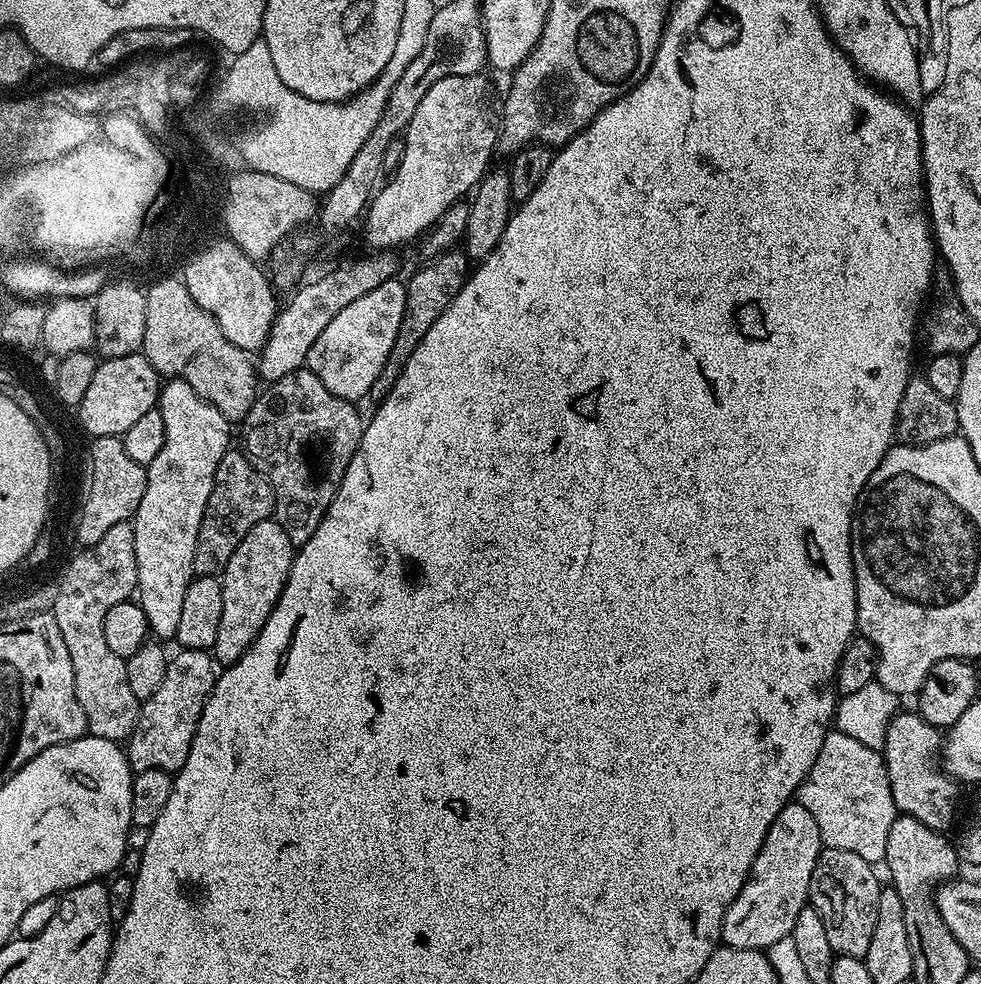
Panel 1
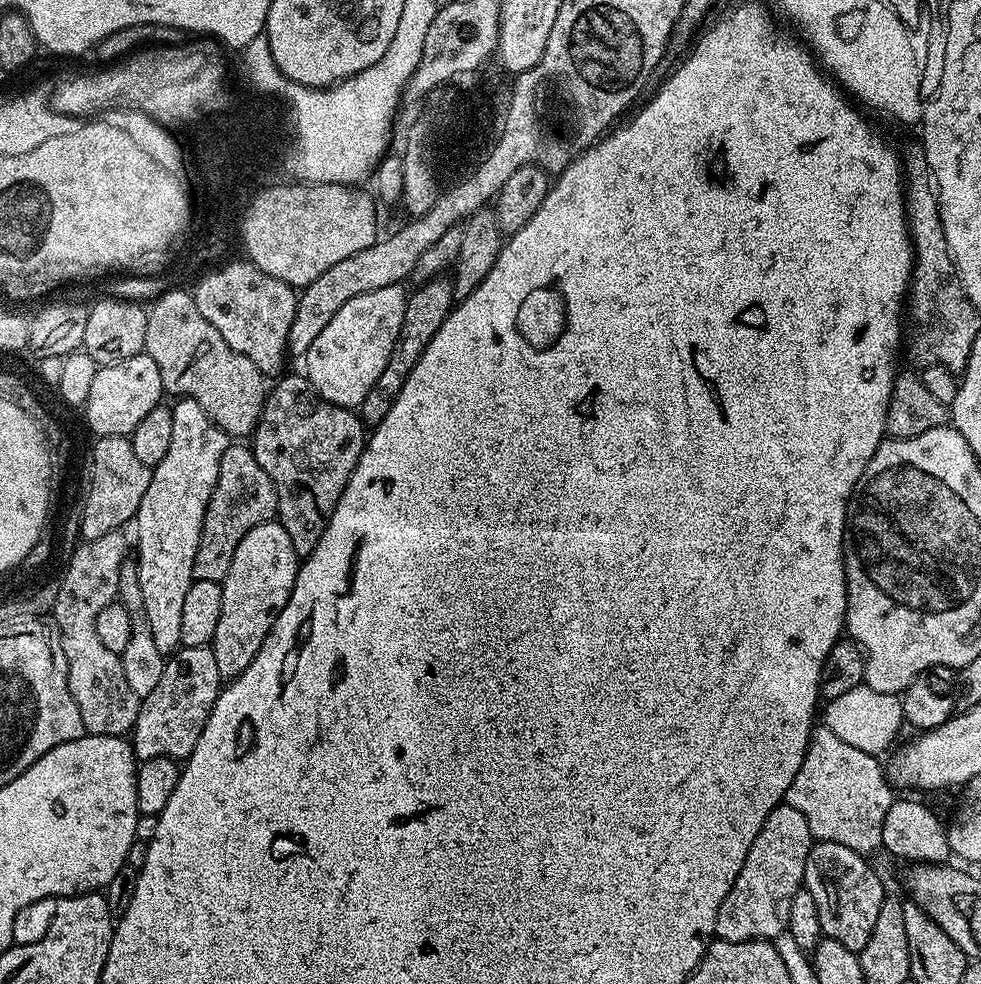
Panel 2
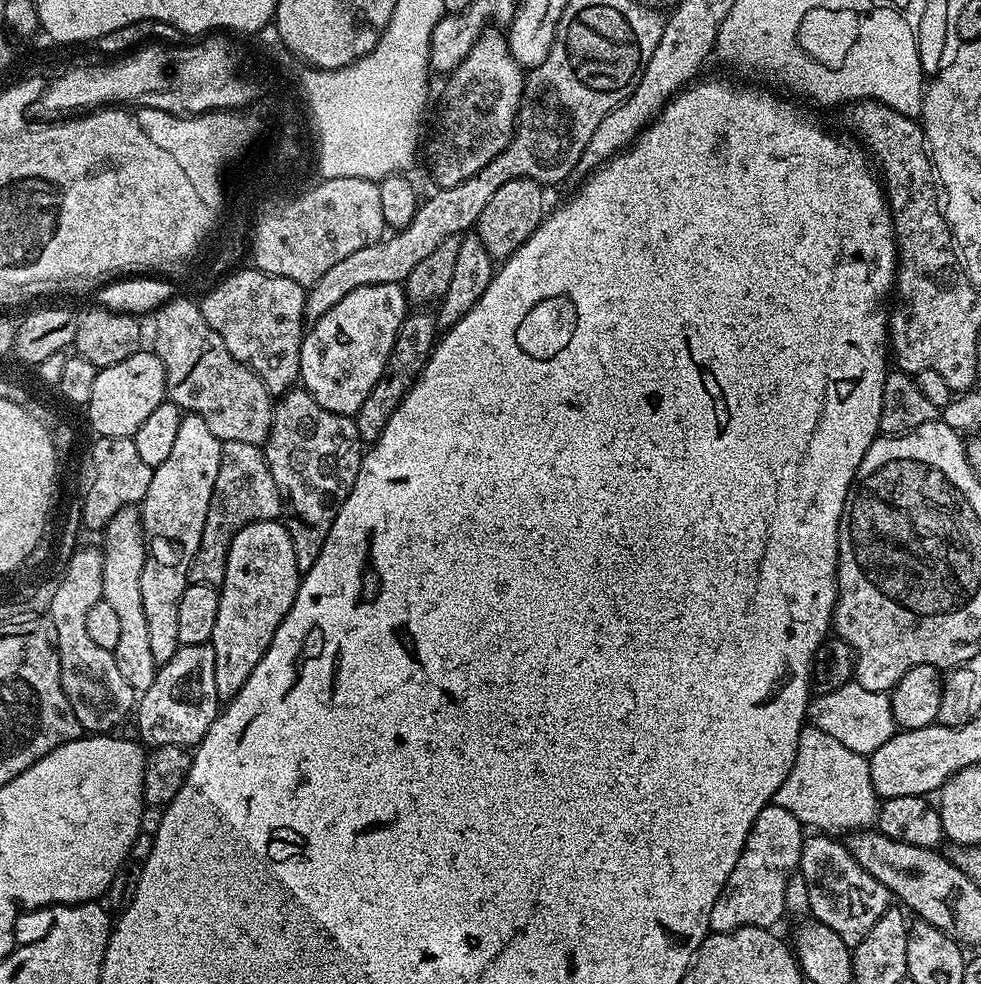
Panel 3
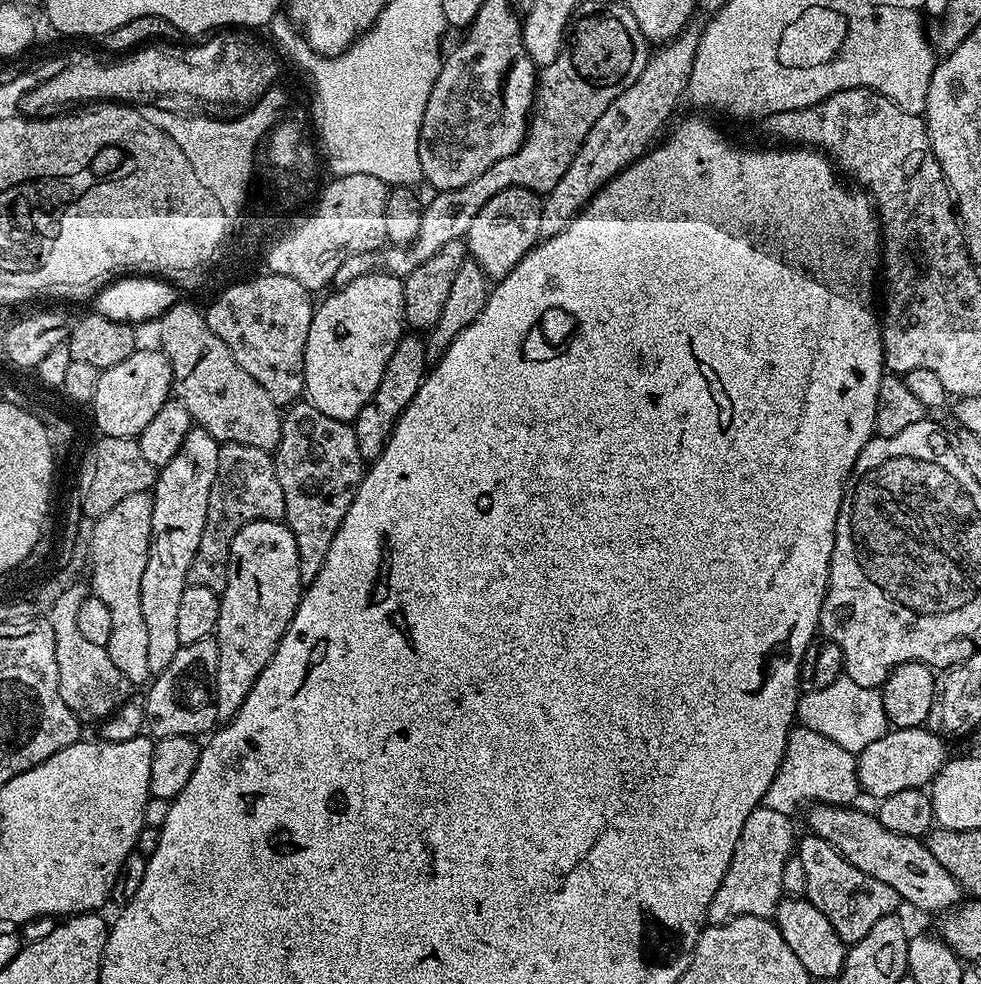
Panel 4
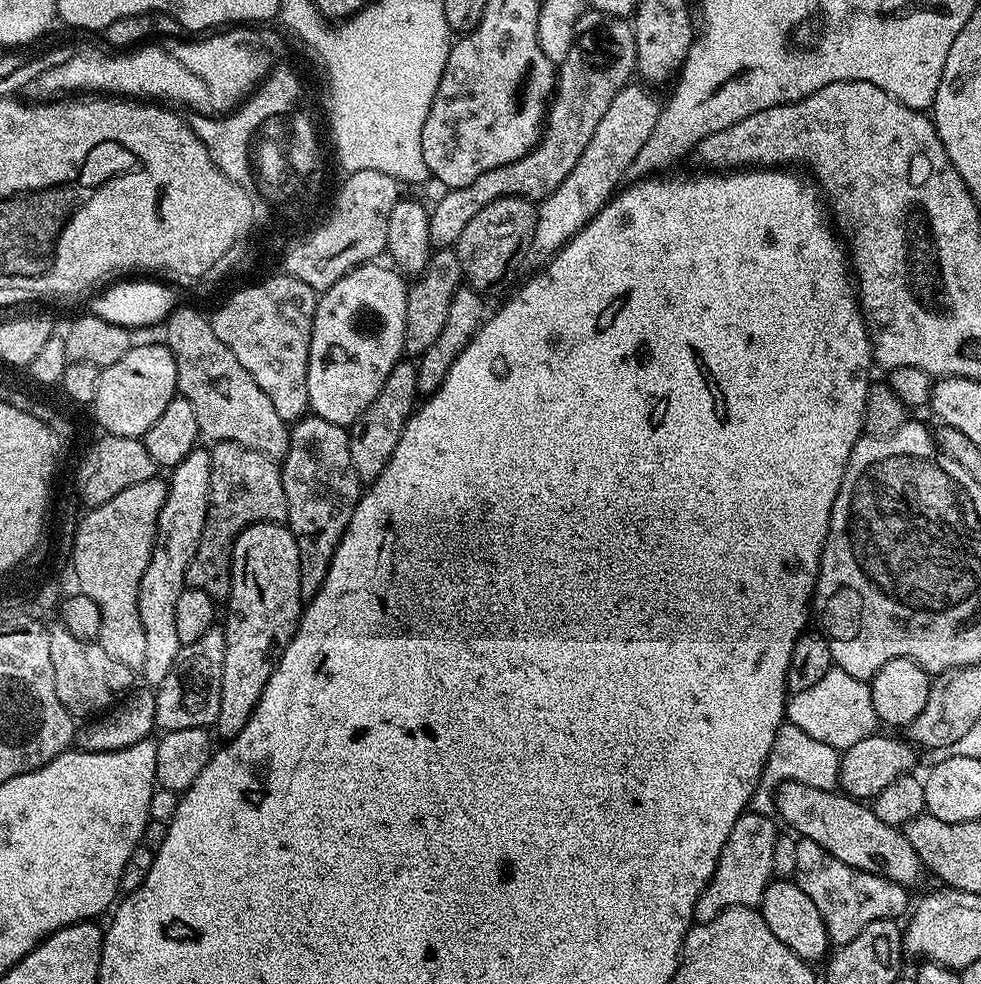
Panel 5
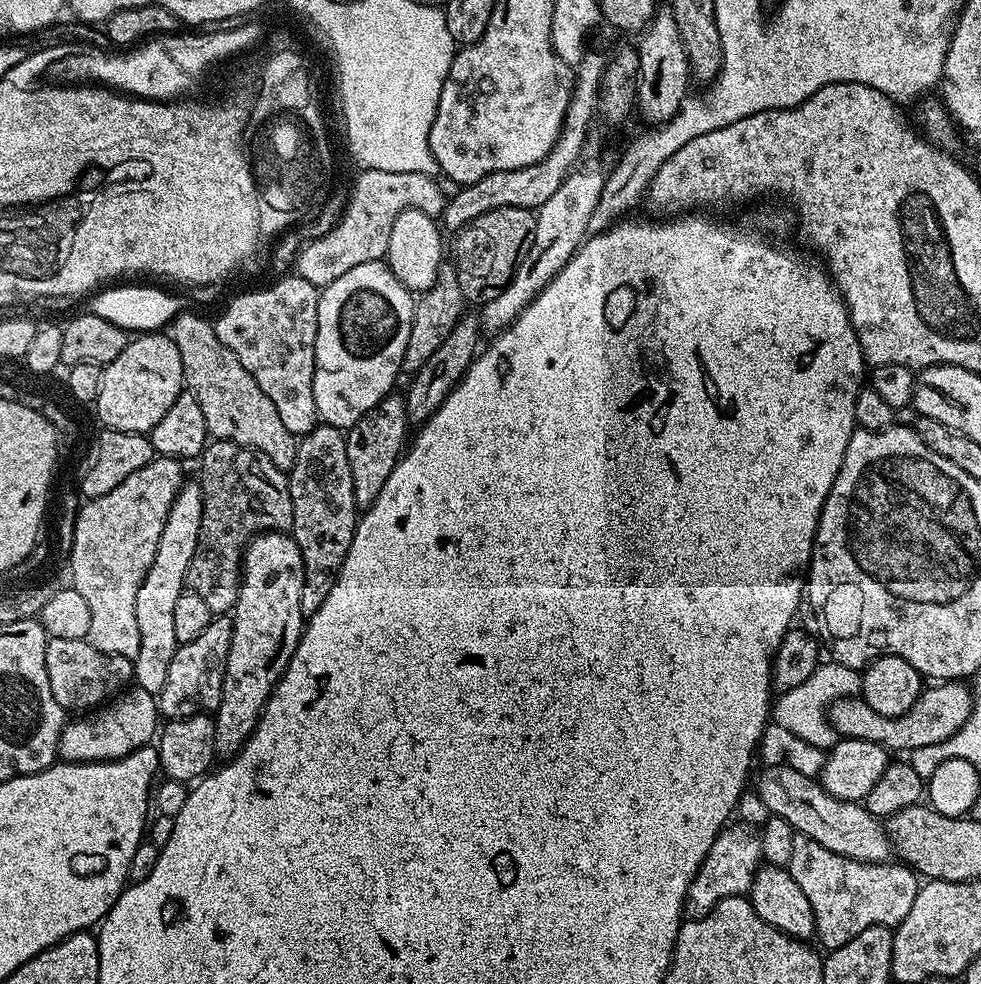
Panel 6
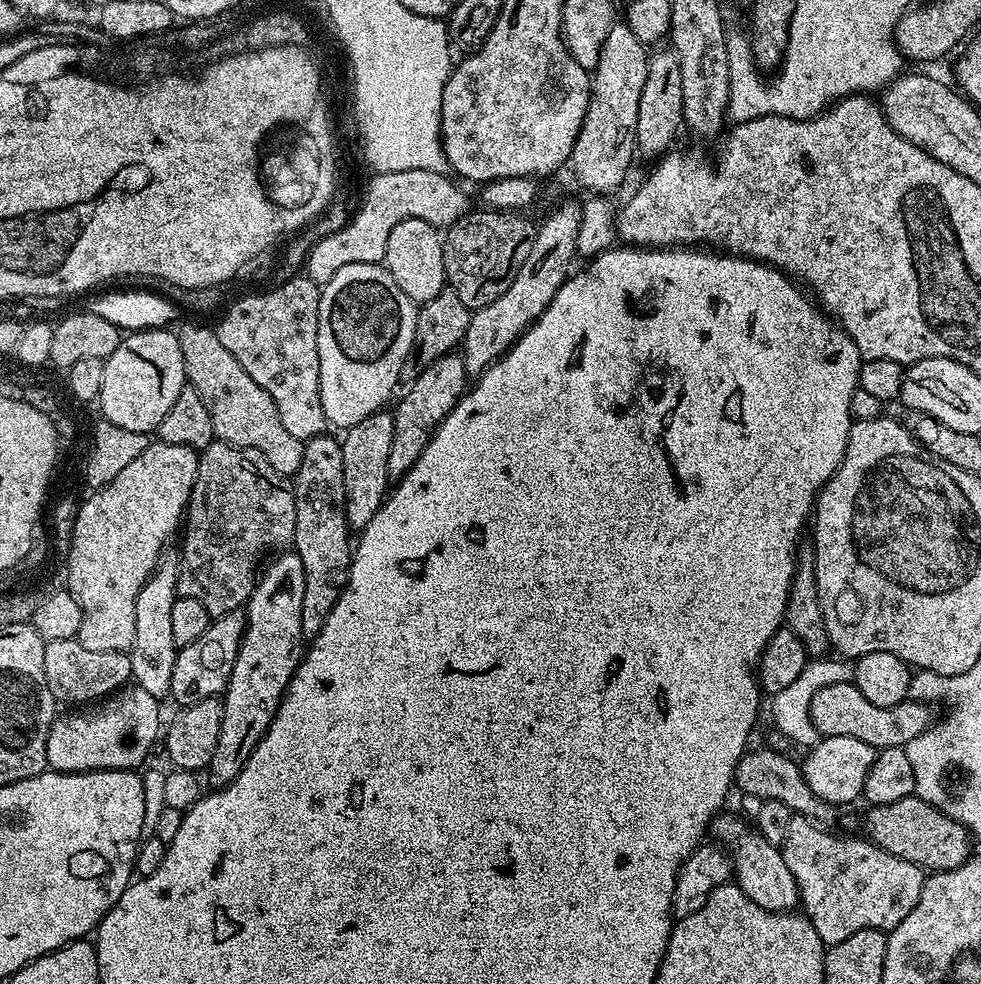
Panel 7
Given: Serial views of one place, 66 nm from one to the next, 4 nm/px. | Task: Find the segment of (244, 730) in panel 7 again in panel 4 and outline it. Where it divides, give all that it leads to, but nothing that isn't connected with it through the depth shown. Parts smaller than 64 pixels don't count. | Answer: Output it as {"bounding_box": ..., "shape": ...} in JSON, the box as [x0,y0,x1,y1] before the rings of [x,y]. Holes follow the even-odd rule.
{"bounding_box":[214,520,301,722],"shape":[[[259,520],[242,526],[242,530],[238,530],[238,534],[234,534],[234,542],[230,542],[226,590],[219,593],[220,609],[214,633],[214,639],[218,646],[217,721],[227,722],[233,720],[238,714],[242,702],[246,702],[246,694],[250,694],[254,682],[258,682],[258,674],[262,674],[262,670],[266,670],[274,650],[278,650],[278,642],[282,638],[282,634],[286,634],[286,630],[298,610],[301,595],[298,546],[287,523],[279,520]]]}

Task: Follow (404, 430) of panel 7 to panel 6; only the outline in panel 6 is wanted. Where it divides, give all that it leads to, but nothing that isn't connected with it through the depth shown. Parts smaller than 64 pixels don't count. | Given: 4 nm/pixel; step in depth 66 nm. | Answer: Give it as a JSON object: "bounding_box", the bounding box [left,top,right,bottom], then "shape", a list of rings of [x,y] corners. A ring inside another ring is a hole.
{"bounding_box":[404,314,482,421],"shape":[[[465,314],[461,316],[459,322],[454,326],[454,330],[450,330],[446,342],[442,342],[442,346],[438,346],[438,350],[434,350],[433,356],[426,358],[426,362],[422,362],[418,371],[411,373],[409,380],[412,381],[409,382],[408,392],[406,391],[404,396],[409,421],[429,420],[438,410],[438,406],[442,406],[442,402],[446,402],[446,398],[452,393],[456,383],[466,374],[466,370],[477,355],[476,338],[481,334],[482,325],[479,315]]]}

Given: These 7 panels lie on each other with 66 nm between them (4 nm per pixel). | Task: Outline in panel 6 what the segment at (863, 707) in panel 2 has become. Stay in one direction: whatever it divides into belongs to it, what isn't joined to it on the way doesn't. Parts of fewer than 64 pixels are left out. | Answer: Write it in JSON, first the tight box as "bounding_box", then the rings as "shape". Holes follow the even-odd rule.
{"bounding_box":[770,662,861,750],"shape":[[[822,662],[799,686],[794,690],[786,690],[775,697],[770,713],[771,719],[778,726],[790,730],[802,738],[802,742],[810,742],[810,746],[818,746],[825,750],[832,748],[838,739],[836,732],[828,722],[828,708],[847,696],[860,695],[861,673],[850,666],[842,666],[835,662]]]}

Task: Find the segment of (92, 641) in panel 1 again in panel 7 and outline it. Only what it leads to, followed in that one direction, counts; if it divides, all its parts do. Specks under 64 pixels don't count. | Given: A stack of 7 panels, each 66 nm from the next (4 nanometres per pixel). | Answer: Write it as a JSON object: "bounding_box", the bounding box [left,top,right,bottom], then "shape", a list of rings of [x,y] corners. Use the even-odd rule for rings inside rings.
{"bounding_box":[44,639,132,706],"shape":[[[79,639],[50,640],[44,645],[46,686],[57,702],[64,706],[88,706],[99,702],[125,687],[132,680],[128,652],[86,650]]]}

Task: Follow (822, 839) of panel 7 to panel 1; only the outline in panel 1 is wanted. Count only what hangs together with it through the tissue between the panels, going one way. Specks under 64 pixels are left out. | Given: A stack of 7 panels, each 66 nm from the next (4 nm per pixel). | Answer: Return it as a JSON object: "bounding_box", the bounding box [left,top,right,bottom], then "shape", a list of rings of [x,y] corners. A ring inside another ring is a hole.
{"bounding_box":[808,848,882,958],"shape":[[[824,848],[820,853],[810,878],[808,895],[811,907],[822,914],[822,926],[826,926],[826,935],[836,956],[863,958],[866,950],[870,950],[882,887],[876,871],[873,865],[858,858],[858,854],[850,854],[850,850]]]}

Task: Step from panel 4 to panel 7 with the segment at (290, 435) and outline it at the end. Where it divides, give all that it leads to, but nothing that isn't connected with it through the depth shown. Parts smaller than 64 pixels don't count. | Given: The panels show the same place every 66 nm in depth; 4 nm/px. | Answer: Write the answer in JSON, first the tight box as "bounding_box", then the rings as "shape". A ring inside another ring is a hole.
{"bounding_box":[292,434,354,638],"shape":[[[325,434],[305,443],[302,466],[298,466],[296,471],[292,493],[296,495],[292,544],[298,558],[302,558],[302,570],[306,574],[306,594],[302,594],[302,630],[305,637],[314,638],[344,593],[354,555],[353,541],[348,541],[346,478],[342,474],[342,446],[337,437]]]}

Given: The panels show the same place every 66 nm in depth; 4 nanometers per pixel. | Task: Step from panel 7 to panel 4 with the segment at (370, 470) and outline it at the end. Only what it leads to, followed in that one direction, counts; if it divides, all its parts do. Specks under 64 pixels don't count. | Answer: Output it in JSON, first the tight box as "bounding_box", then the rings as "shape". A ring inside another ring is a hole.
{"bounding_box":[354,334,430,462],"shape":[[[405,334],[400,337],[394,354],[390,354],[390,362],[386,362],[386,370],[382,370],[382,382],[378,382],[378,390],[374,390],[370,402],[366,402],[366,406],[362,406],[362,410],[356,415],[354,427],[358,450],[365,462],[377,460],[384,452],[392,427],[396,425],[406,406],[410,406],[414,394],[418,394],[424,377],[428,375],[430,361],[424,349],[425,343],[425,337],[420,334]]]}

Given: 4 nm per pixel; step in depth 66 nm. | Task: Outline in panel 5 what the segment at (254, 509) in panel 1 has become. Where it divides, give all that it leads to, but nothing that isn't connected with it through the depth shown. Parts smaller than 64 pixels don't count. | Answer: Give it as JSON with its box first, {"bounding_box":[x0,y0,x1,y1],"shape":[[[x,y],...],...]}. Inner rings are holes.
{"bounding_box":[187,440,288,602],"shape":[[[218,440],[211,445],[212,465],[210,466],[210,482],[208,483],[208,509],[206,510],[206,522],[202,526],[202,538],[198,538],[198,550],[194,550],[194,558],[188,567],[187,587],[197,588],[198,590],[206,590],[206,594],[210,594],[210,598],[217,602],[224,602],[228,599],[228,592],[232,589],[232,551],[234,550],[234,542],[236,536],[242,534],[242,530],[246,530],[251,524],[279,524],[287,521],[288,503],[286,502],[286,490],[282,490],[282,478],[280,477],[280,469],[277,461],[272,460],[266,454],[262,454],[258,450],[250,450],[241,444],[235,444],[229,440]]]}

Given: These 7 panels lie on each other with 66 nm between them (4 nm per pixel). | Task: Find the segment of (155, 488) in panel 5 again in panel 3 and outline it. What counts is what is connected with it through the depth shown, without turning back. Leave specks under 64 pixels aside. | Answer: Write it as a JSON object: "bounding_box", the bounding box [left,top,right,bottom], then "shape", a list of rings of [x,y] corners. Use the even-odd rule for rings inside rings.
{"bounding_box":[103,506,158,694],"shape":[[[133,506],[118,510],[118,514],[114,514],[114,518],[110,518],[108,527],[103,529],[103,534],[103,600],[110,602],[110,607],[115,610],[119,619],[120,637],[118,637],[118,644],[114,649],[116,661],[118,662],[118,671],[122,673],[122,678],[126,678],[126,682],[130,682],[130,686],[137,694],[143,694],[146,690],[150,690],[150,686],[154,683],[158,665],[154,662],[154,653],[150,651],[150,630],[146,623],[146,614],[142,610],[142,570],[148,557],[148,550],[144,539],[144,522],[140,518],[139,507]]]}

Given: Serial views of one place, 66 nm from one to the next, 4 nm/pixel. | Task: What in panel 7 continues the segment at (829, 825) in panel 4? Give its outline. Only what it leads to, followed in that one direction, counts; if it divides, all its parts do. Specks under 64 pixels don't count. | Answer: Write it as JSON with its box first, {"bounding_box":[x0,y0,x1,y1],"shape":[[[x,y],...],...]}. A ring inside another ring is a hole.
{"bounding_box":[735,748,837,826],"shape":[[[754,748],[745,751],[744,757],[738,762],[735,787],[741,788],[739,791],[745,796],[757,796],[760,800],[777,800],[797,816],[804,816],[821,826],[831,825],[830,822],[835,818],[837,809],[822,798],[818,798],[818,794],[814,794],[814,790],[806,786],[801,765],[797,761],[795,764],[790,757],[783,756],[772,748]]]}

